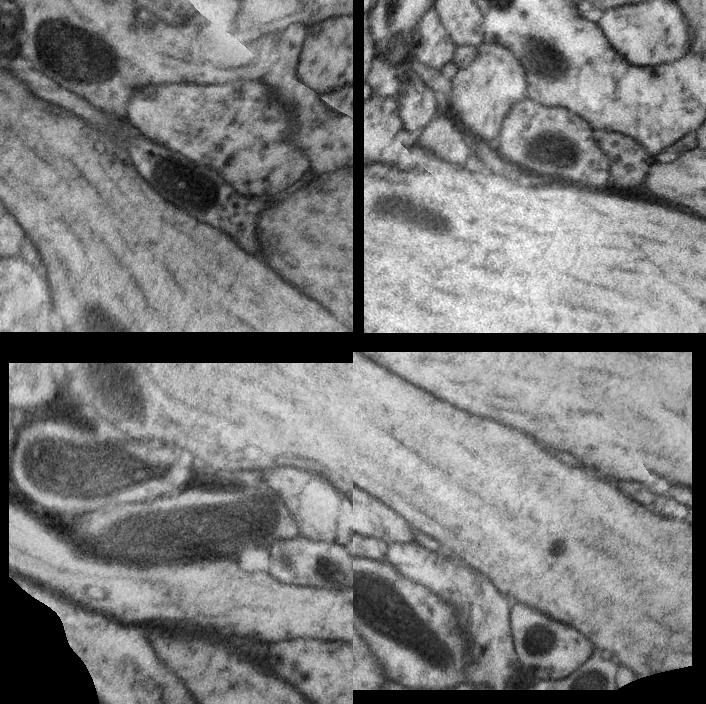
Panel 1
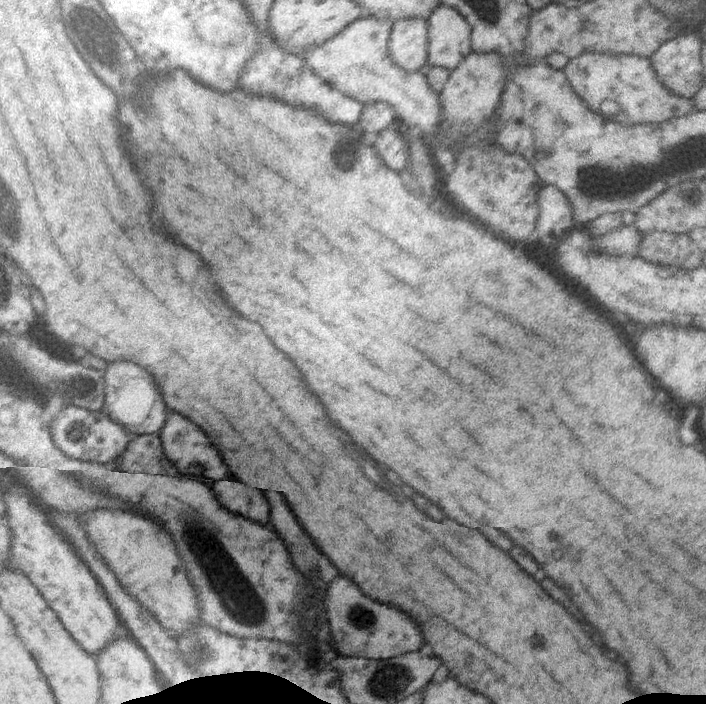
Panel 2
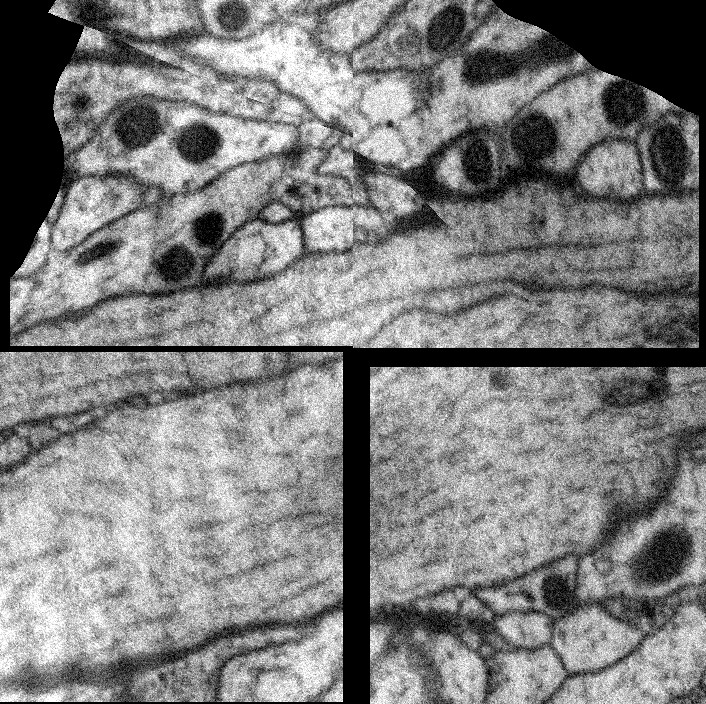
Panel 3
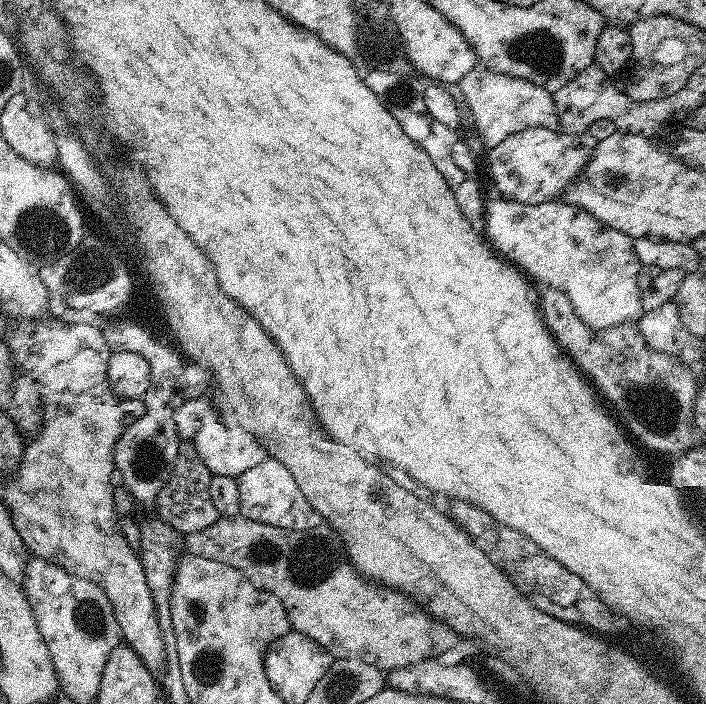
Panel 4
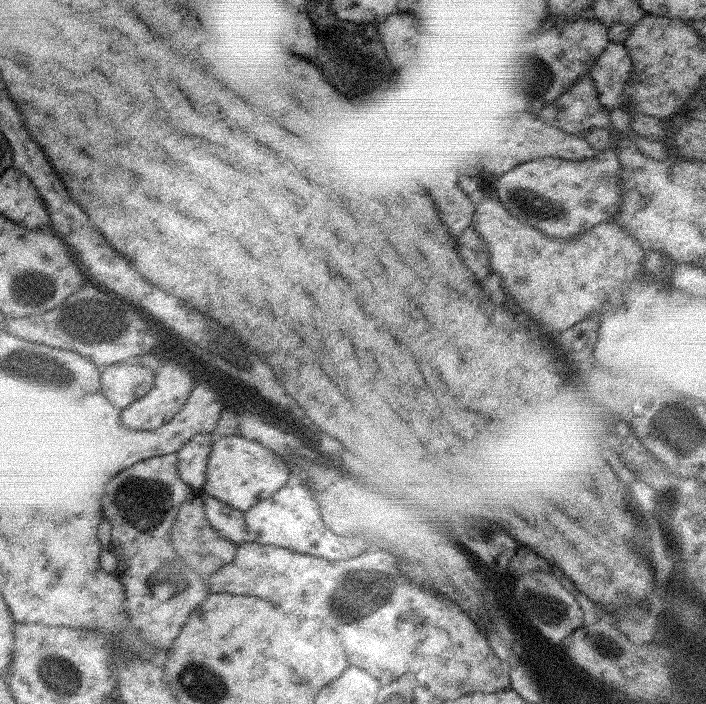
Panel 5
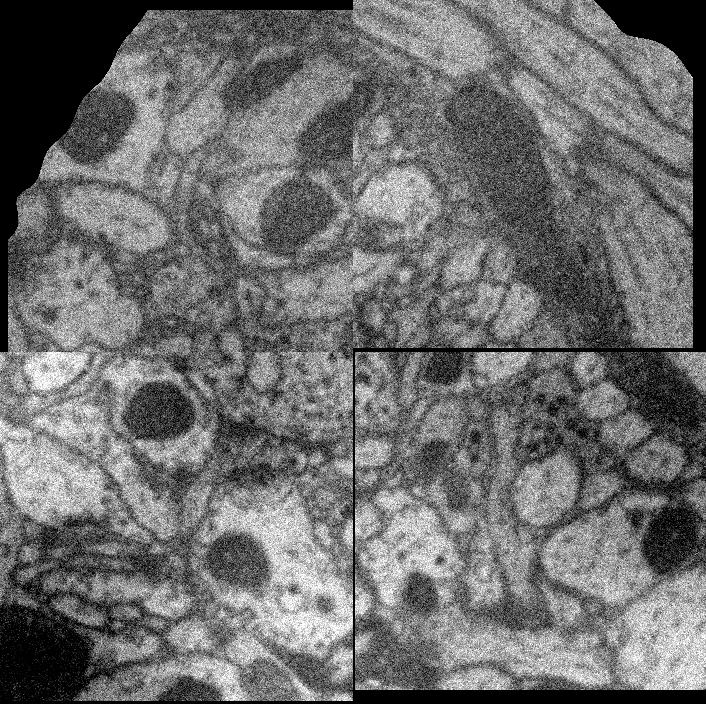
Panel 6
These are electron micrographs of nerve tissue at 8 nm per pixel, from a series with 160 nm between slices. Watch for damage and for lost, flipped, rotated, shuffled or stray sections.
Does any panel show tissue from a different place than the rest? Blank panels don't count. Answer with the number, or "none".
6

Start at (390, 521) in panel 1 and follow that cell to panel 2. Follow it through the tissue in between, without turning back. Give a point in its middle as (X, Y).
(189, 451)

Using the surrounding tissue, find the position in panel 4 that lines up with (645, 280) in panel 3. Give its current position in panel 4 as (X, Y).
(89, 61)

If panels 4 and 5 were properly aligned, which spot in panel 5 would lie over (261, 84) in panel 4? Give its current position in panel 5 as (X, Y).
(259, 124)

